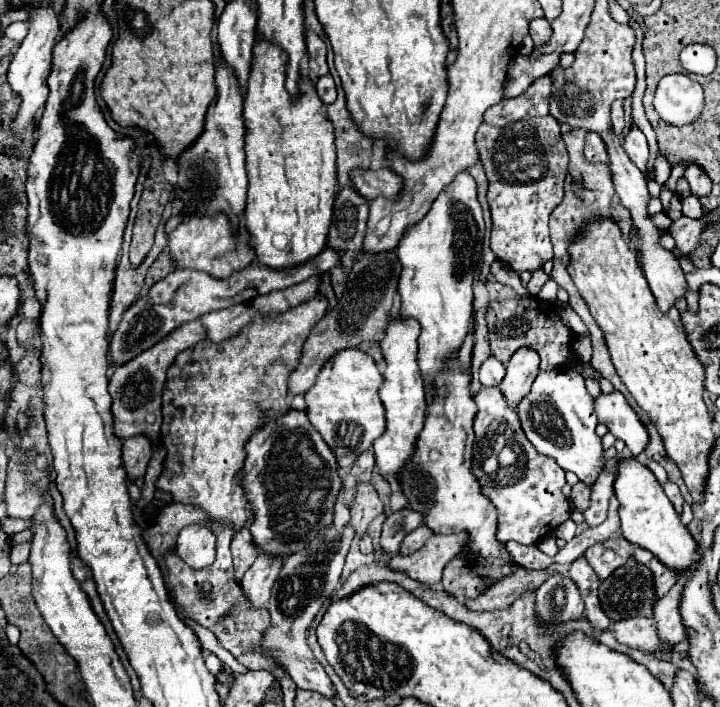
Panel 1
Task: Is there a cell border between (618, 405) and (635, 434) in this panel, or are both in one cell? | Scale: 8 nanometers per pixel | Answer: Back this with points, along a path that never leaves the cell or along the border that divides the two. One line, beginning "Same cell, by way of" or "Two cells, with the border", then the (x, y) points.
Same cell, by way of (630, 419)

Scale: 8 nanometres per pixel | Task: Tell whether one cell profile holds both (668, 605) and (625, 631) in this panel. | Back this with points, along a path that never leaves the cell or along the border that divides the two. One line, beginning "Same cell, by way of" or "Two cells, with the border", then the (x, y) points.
Two cells, with the border (653, 618), (657, 633), (659, 634), (660, 642), (667, 643), (667, 645), (671, 646), (672, 648)

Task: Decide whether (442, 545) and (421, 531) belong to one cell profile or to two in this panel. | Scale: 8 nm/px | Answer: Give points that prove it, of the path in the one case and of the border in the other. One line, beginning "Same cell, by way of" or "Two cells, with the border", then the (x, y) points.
Two cells, with the border (399, 553), (401, 555), (416, 553), (416, 550), (420, 550), (422, 546), (425, 546), (425, 541), (428, 541), (433, 535)

